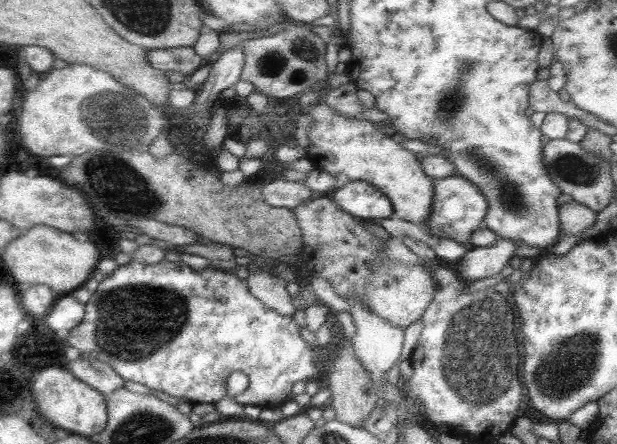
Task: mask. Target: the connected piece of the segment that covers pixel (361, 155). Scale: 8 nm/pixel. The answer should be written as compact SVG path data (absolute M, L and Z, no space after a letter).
M322 101L305 114L310 117L310 126L306 131L304 158L310 161L313 169L334 175L337 188L351 181L370 183L388 197L393 217L414 225L424 225L432 208L433 179L421 171L415 153L402 148L390 135L382 134L372 122L362 117L339 114Z

